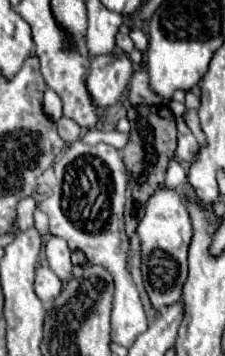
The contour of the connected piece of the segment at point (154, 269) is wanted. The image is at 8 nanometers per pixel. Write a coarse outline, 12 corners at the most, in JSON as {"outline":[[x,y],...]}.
{"outline":[[158,188],[136,234],[154,310],[180,302],[192,224]]}

